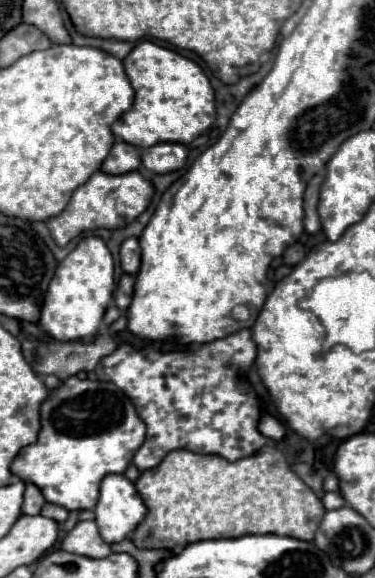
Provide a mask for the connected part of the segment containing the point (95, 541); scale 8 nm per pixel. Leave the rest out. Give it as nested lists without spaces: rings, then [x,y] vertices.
[[[79,521],[61,541],[61,549],[91,559],[103,559],[105,555],[111,555],[111,545],[101,539],[95,521]]]

